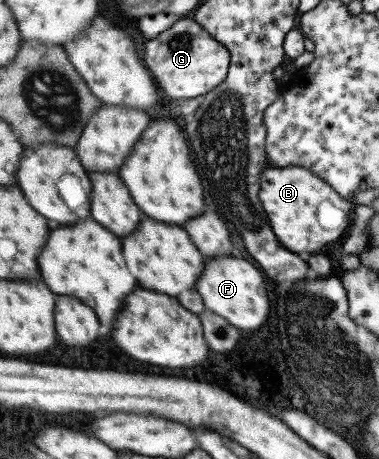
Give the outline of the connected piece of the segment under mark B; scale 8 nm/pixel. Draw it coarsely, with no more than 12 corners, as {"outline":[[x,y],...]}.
{"outline":[[303,167],[265,171],[261,201],[283,247],[341,239],[354,205]]}

